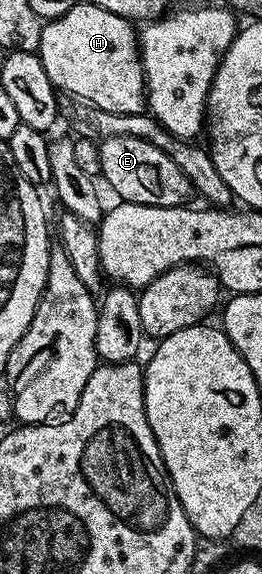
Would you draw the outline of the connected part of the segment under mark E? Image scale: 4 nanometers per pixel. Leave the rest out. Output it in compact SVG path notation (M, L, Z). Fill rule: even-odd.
M120 135L105 138L98 145L100 151L100 177L110 184L118 201L140 203L141 205L155 205L156 207L176 207L185 205L191 199L192 186L190 180L172 163L172 159L160 147L148 143L139 137Z

